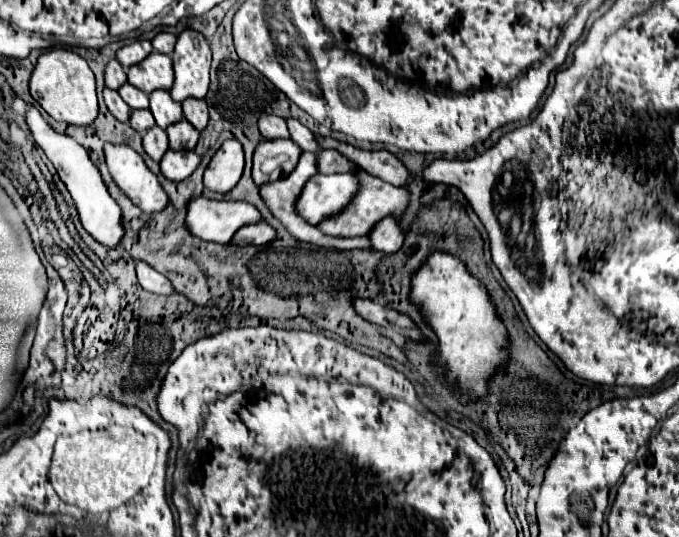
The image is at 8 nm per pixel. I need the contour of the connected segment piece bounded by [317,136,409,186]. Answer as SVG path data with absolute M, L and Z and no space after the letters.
M319 136L317 140L319 140L319 148L333 148L337 152L343 152L343 156L347 156L357 166L363 166L373 176L379 176L395 186L403 186L409 176L407 168L401 164L401 160L387 150L369 152L369 150L361 150L347 142L339 142L339 140L325 138L325 136Z

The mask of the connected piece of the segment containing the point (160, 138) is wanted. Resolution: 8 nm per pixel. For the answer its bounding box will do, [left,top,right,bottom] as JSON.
[143,126,169,162]

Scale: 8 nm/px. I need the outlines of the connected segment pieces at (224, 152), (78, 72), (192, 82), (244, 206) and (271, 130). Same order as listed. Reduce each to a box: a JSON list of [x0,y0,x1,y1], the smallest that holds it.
[[203,140,243,194],[29,48,97,126],[171,30,211,102],[185,196,261,244],[259,116,289,140]]

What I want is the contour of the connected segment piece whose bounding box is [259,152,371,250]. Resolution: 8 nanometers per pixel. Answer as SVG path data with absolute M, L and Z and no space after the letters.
M303 152L303 156L299 156L299 164L295 166L295 172L291 172L291 176L285 176L283 180L277 180L275 184L261 184L259 186L259 194L263 198L263 202L267 204L267 208L271 210L271 214L287 228L287 232L301 240L301 242L309 242L315 246L325 246L325 248L339 248L339 250L353 250L353 248L369 248L369 238L367 236L355 236L355 238L335 238L335 236L327 236L323 232L319 232L315 226L307 224L303 218L299 218L293 210L293 204L299 196L299 192L303 190L305 182L317 174L317 164L315 164L315 154L313 152Z

